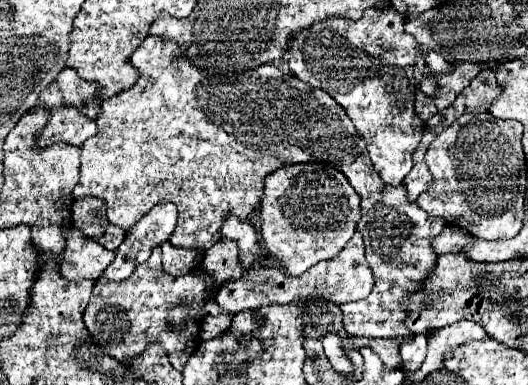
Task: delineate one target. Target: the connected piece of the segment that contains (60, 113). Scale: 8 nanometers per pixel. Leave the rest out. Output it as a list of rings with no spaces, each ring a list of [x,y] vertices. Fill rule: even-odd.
[[[55,82],[47,86],[47,90],[43,90],[37,102],[51,110],[51,118],[45,130],[39,134],[39,146],[49,146],[57,140],[81,146],[87,138],[91,138],[97,132],[93,118],[79,114],[77,108],[63,106],[63,96],[59,94]]]

